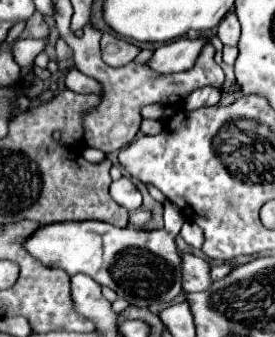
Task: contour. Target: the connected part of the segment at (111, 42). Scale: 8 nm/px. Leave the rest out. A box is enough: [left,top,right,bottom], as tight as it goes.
[102,33,140,67]

